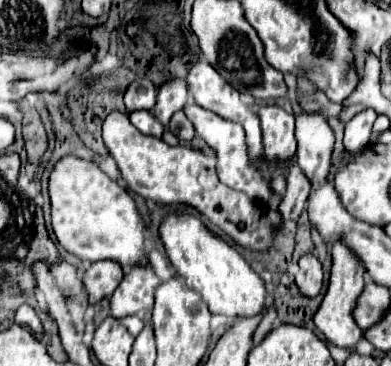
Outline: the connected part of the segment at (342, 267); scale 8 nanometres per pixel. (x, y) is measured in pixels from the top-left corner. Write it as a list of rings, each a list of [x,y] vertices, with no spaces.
[[[334,242],[334,246],[332,246],[332,276],[328,282],[328,292],[314,316],[316,328],[334,346],[352,348],[362,338],[362,330],[356,326],[356,322],[352,318],[352,308],[354,308],[356,298],[364,290],[364,274],[366,274],[366,270],[364,270],[362,262],[358,262],[358,256],[352,254],[352,250],[344,242]]]

